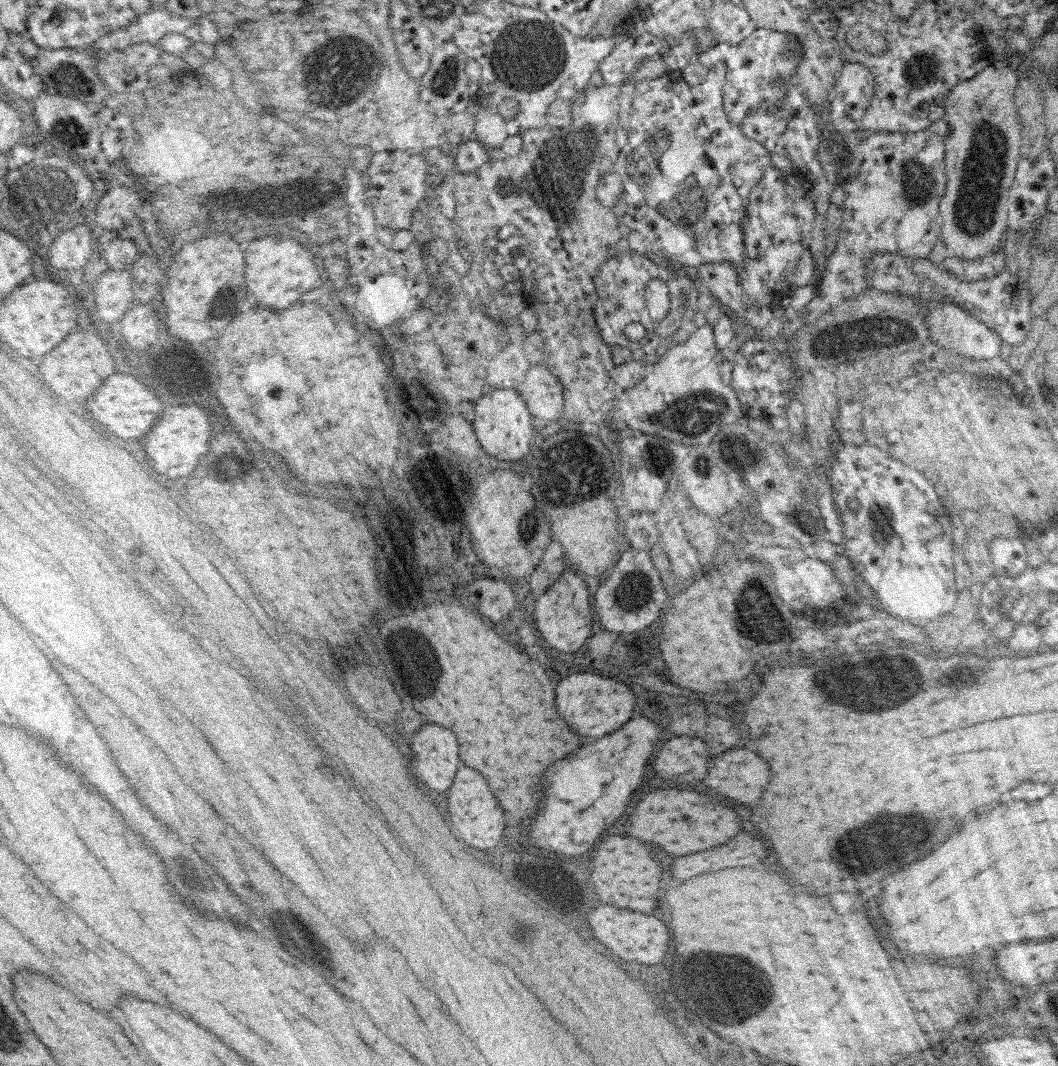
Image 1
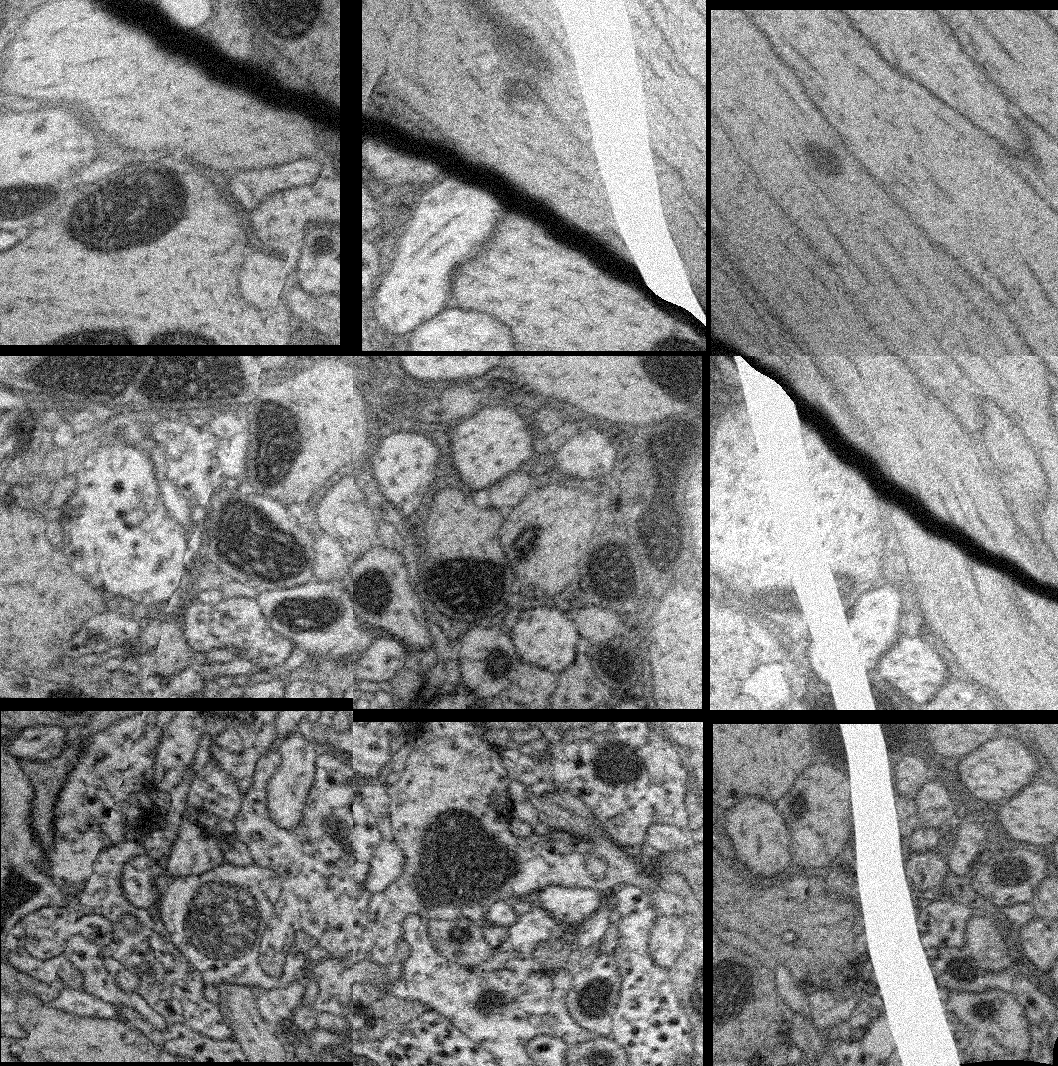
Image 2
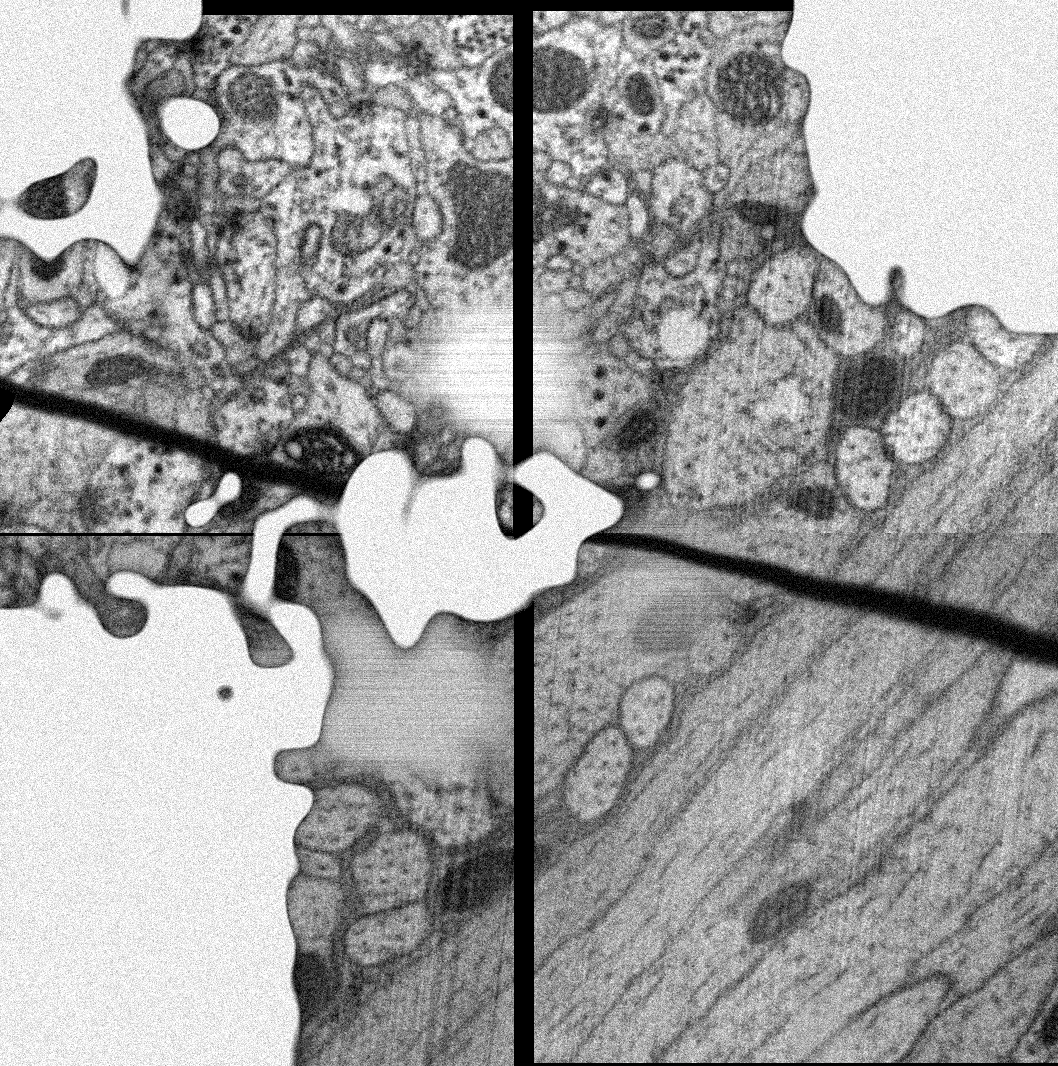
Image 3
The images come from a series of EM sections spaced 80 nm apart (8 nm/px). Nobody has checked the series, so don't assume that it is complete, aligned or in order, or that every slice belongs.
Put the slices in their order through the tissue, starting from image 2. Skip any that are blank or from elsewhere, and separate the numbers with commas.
2, 3, 1

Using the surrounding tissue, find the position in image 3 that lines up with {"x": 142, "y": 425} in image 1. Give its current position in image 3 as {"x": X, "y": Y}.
{"x": 905, "y": 450}

